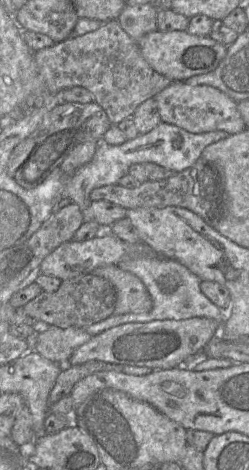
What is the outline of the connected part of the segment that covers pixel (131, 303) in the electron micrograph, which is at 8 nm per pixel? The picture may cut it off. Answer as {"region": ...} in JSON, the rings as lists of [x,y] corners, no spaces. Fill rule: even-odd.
{"region":[[[117,265],[95,268],[92,275],[109,281],[116,291],[116,305],[112,315],[146,313],[153,307],[149,292],[143,282],[132,273],[123,271]]]}

